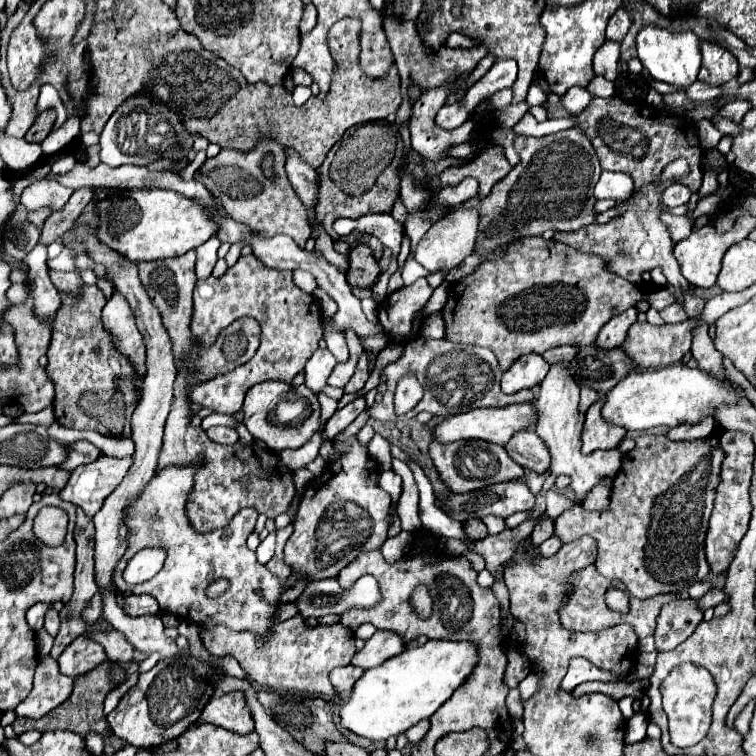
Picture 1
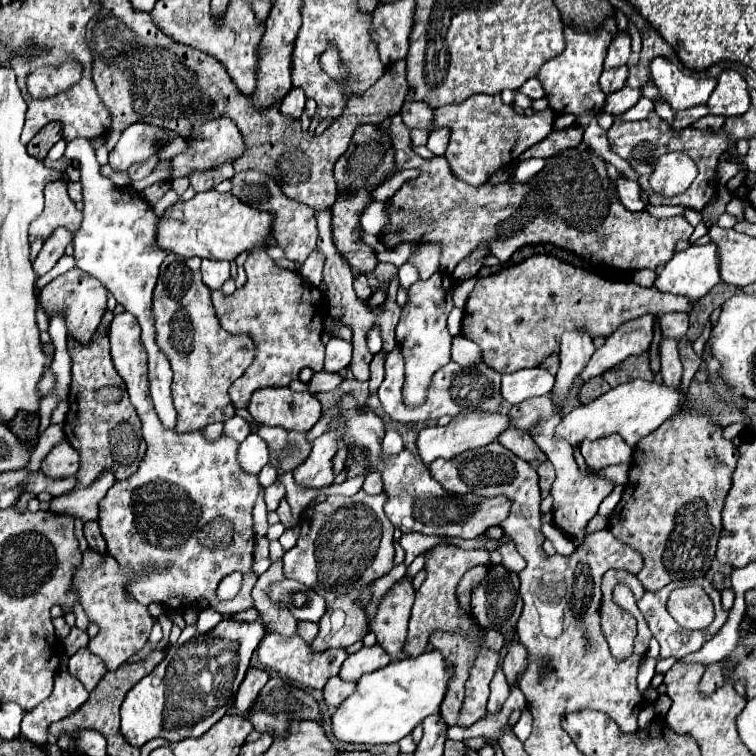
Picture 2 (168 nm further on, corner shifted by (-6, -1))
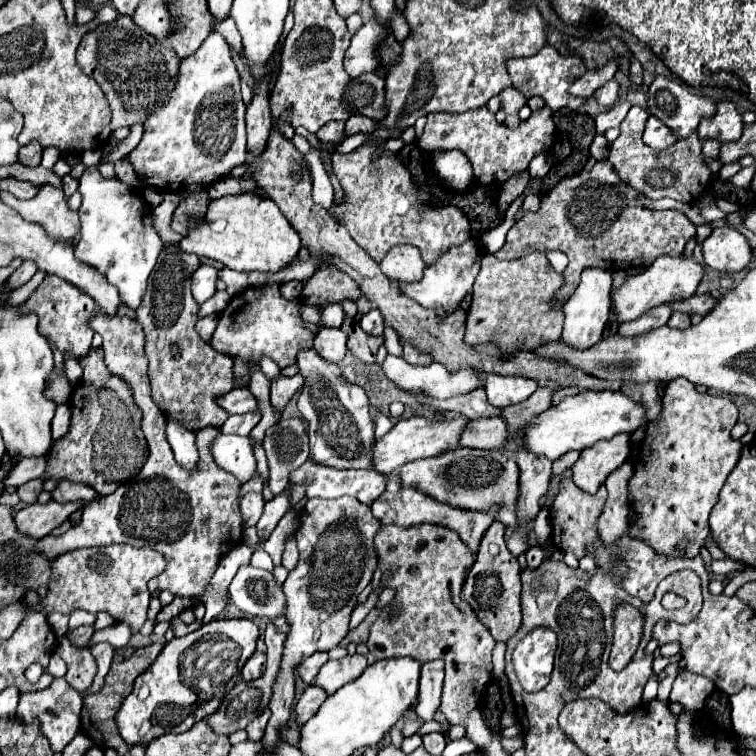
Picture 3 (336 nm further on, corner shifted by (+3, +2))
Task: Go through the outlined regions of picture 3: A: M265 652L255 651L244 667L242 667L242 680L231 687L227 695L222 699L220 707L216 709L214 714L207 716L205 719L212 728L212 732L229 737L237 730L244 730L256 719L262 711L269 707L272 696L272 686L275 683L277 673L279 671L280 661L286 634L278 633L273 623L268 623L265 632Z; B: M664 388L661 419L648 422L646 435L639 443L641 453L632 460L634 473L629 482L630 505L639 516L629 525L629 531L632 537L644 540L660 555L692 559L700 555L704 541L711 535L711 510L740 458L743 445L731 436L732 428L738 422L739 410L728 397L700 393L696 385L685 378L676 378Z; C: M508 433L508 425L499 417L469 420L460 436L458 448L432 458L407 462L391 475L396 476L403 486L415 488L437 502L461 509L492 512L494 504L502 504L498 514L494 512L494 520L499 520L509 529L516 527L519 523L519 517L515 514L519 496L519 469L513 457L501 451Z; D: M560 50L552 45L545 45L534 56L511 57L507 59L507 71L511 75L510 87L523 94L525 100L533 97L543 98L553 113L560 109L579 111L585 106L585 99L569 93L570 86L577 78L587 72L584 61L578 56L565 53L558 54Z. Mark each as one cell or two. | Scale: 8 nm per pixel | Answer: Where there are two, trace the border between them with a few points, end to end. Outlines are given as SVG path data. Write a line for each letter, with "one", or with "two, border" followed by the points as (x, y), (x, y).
A: two, border (265, 652), (266, 663), (261, 674), (251, 680), (242, 680)
B: one
C: two, border (459, 447), (498, 449), (500, 451)
D: one

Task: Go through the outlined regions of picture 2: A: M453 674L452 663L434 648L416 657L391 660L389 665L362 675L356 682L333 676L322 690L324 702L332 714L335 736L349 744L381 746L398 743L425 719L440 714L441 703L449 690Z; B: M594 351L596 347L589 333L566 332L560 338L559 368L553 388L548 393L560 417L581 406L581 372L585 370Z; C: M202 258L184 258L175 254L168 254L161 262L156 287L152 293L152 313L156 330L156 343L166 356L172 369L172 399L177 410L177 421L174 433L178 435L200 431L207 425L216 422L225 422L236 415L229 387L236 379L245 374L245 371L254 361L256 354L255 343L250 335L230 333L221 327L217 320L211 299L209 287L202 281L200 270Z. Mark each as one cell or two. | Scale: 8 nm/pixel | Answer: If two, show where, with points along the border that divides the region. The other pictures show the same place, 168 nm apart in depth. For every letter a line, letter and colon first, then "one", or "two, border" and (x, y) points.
A: two, border (356, 682), (354, 690), (331, 711)
B: one
C: one

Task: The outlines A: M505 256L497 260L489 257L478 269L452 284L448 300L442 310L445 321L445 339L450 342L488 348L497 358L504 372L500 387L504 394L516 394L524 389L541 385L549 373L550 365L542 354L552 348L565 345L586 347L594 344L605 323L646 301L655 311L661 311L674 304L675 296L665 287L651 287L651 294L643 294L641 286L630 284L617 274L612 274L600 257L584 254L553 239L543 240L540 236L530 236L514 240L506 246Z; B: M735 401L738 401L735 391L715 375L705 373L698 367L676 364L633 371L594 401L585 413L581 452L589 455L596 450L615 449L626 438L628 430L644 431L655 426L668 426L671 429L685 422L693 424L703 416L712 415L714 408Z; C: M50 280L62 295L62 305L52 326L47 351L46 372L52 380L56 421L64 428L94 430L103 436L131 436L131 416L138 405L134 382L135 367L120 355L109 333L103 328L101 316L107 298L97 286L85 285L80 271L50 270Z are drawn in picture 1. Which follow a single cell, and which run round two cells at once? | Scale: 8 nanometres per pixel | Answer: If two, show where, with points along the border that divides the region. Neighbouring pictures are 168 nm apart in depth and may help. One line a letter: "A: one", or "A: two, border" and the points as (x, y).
A: two, border (541, 355), (539, 353), (530, 353), (526, 356), (521, 356), (504, 373)
B: two, border (602, 397), (603, 401), (600, 410), (602, 417), (626, 431)
C: two, border (85, 285), (77, 296), (65, 293), (62, 295)

